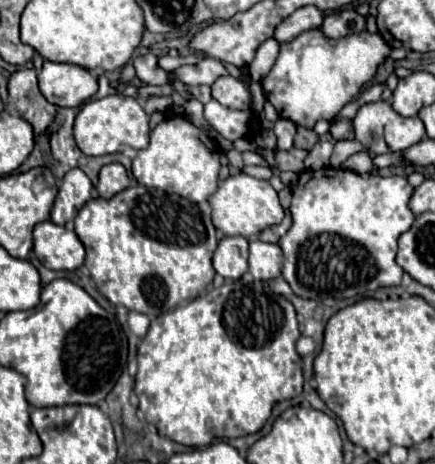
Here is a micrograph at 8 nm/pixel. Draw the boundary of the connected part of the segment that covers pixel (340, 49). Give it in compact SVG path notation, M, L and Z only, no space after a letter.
M312 29L280 45L278 59L272 71L262 79L262 87L280 117L304 129L314 129L316 121L332 119L348 105L358 91L374 79L378 65L388 57L390 45L378 33L362 31L340 39L328 39L320 29Z

